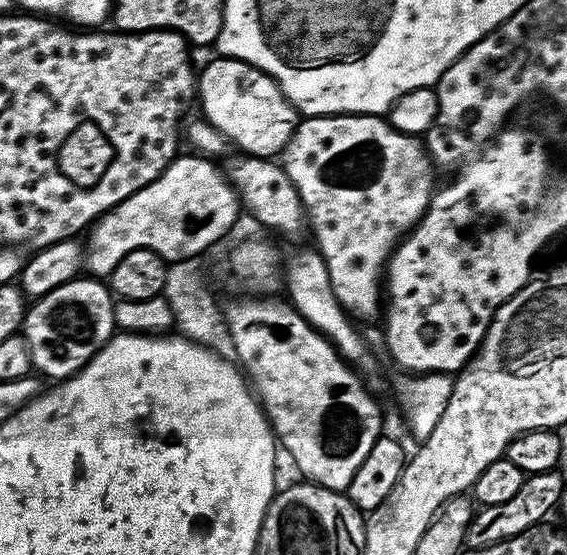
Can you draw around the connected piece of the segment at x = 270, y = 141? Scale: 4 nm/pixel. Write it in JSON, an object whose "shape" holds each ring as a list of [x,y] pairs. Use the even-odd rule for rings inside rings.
{"shape":[[[221,56],[220,61],[216,61],[213,65],[208,65],[204,69],[204,74],[201,72],[198,77],[198,101],[200,97],[200,105],[204,108],[202,113],[203,120],[209,121],[212,126],[222,134],[229,142],[232,141],[241,149],[244,153],[253,153],[256,157],[272,157],[275,153],[283,154],[285,150],[289,148],[292,135],[296,132],[296,126],[298,124],[298,110],[284,97],[283,91],[279,88],[276,80],[268,73],[263,73],[260,69],[253,67],[247,60],[236,61],[233,57]]]}

